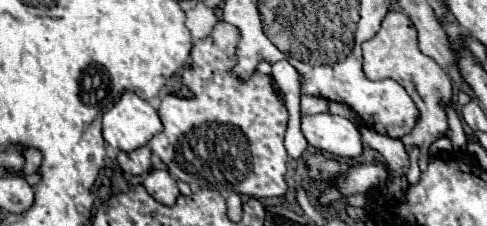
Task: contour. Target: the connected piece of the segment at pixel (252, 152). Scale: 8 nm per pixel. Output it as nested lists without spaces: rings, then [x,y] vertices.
[[[219,20],[211,34],[193,46],[189,62],[179,72],[179,78],[189,88],[191,96],[183,98],[171,92],[163,96],[159,106],[163,132],[151,138],[149,148],[167,164],[169,172],[175,178],[187,184],[195,184],[199,188],[215,188],[219,192],[239,192],[255,198],[283,196],[287,190],[287,152],[283,146],[283,136],[287,128],[285,94],[281,90],[273,90],[275,78],[271,74],[253,72],[253,76],[245,80],[235,74],[233,68],[237,64],[237,44],[239,30],[233,24]]]

